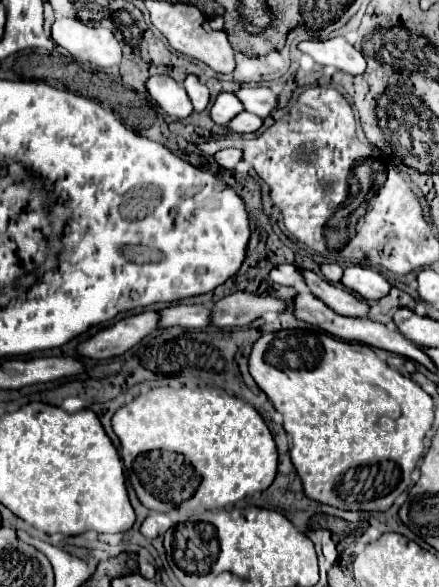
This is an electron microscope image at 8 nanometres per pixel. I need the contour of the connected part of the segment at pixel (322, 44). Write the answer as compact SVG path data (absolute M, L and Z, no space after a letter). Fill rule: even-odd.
M334 37L328 41L304 41L298 45L302 53L308 53L320 65L332 65L350 75L362 75L366 69L366 59L356 51L344 37Z

